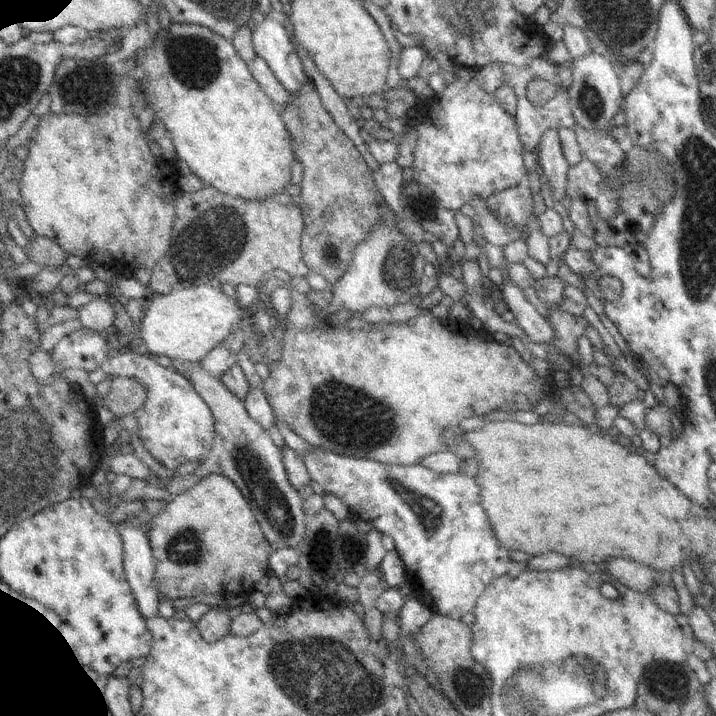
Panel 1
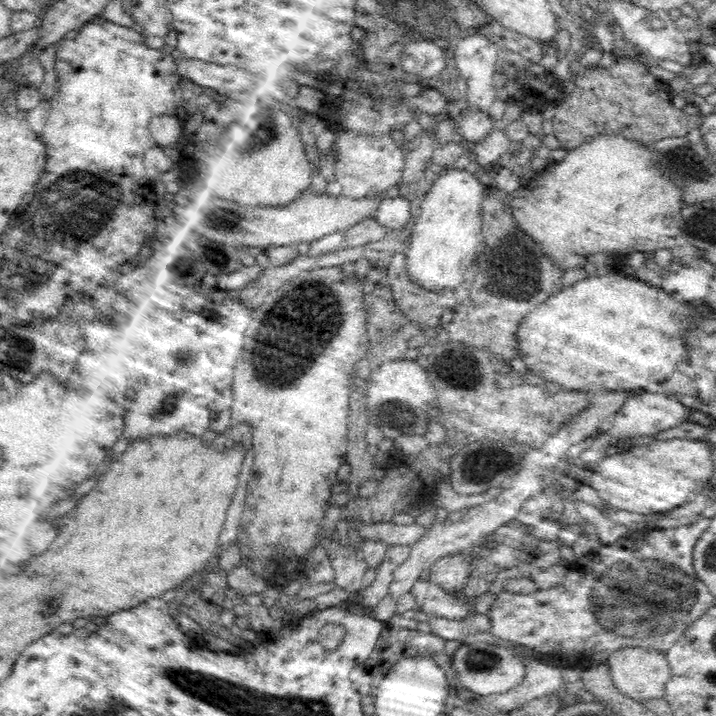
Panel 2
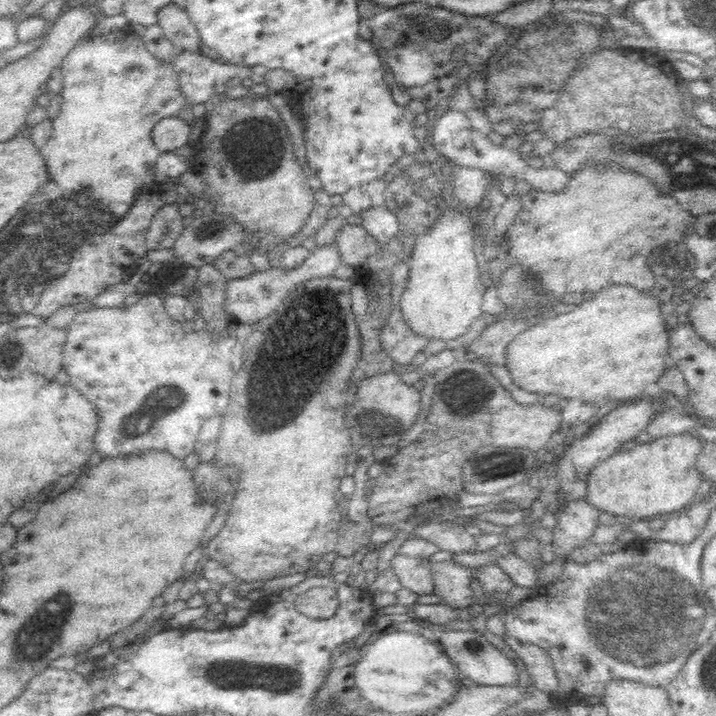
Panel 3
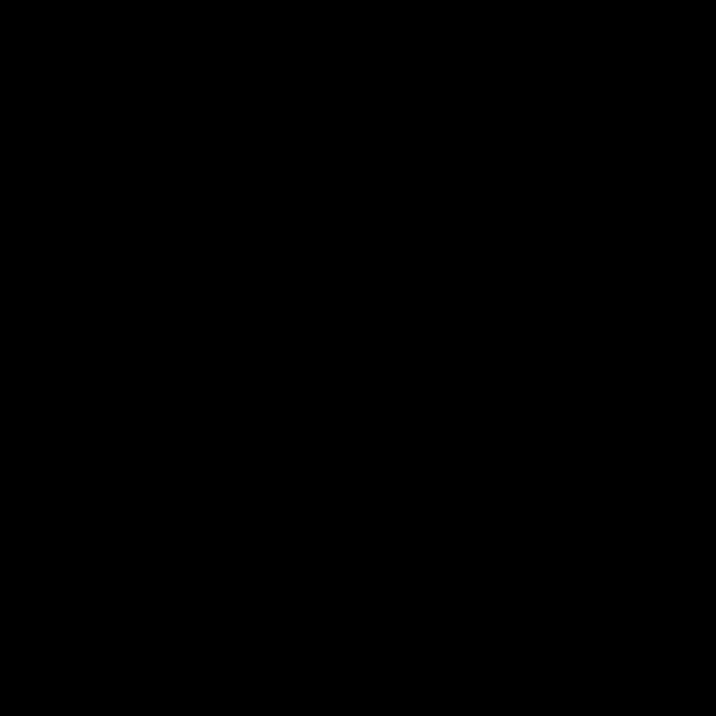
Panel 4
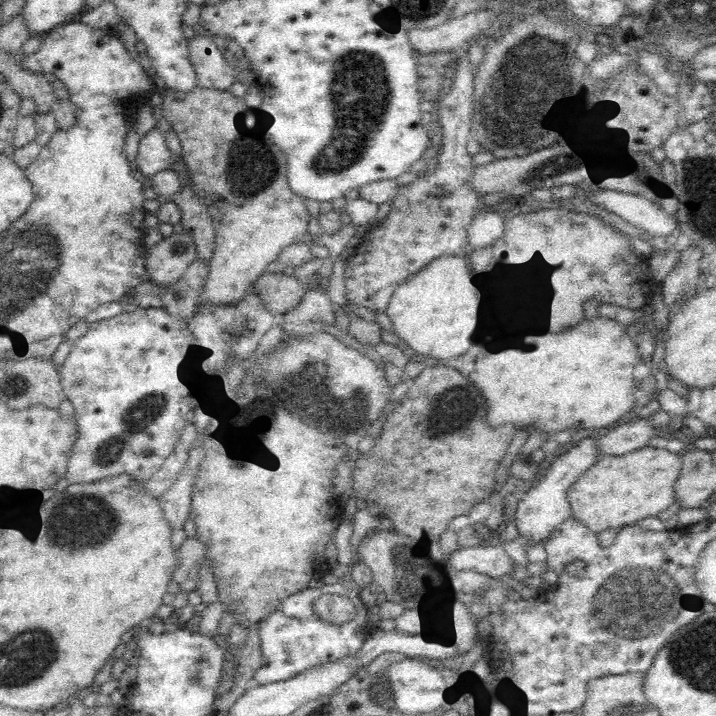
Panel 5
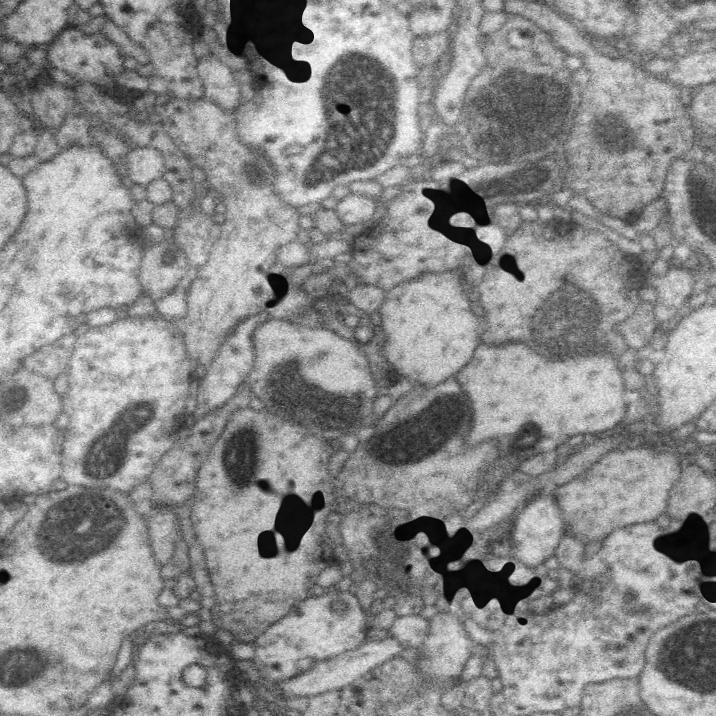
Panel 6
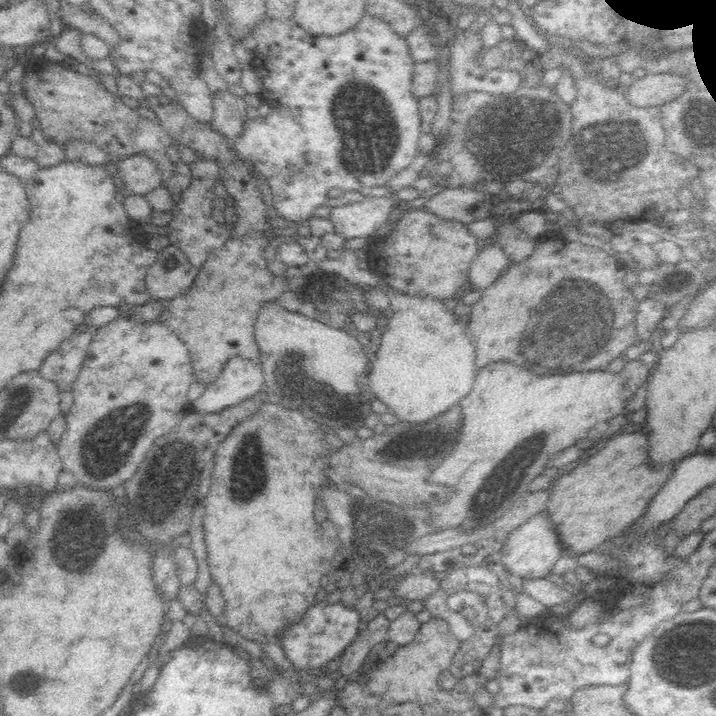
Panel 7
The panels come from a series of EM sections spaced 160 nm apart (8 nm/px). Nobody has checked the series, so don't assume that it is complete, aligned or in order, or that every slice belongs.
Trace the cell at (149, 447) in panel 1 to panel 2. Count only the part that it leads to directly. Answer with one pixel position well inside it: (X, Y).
(367, 168)

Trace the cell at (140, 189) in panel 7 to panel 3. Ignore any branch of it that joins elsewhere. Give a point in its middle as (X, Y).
(171, 134)

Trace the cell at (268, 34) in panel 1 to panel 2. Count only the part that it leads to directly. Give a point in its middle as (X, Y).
(653, 412)

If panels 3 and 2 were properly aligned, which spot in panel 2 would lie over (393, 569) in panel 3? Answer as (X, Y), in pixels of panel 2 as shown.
(400, 578)

